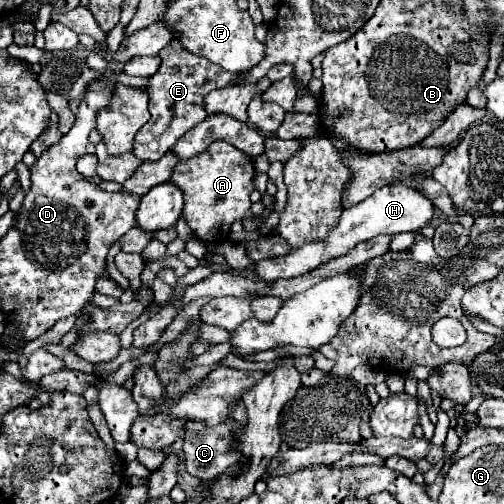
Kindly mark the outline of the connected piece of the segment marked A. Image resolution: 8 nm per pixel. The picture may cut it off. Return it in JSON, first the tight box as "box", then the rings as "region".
{"box":[171,142,255,244],"region":[[[213,142],[205,152],[175,166],[171,182],[183,192],[183,216],[193,234],[205,244],[219,244],[229,238],[235,220],[253,218],[251,192],[255,190],[253,160],[227,142]]]}

